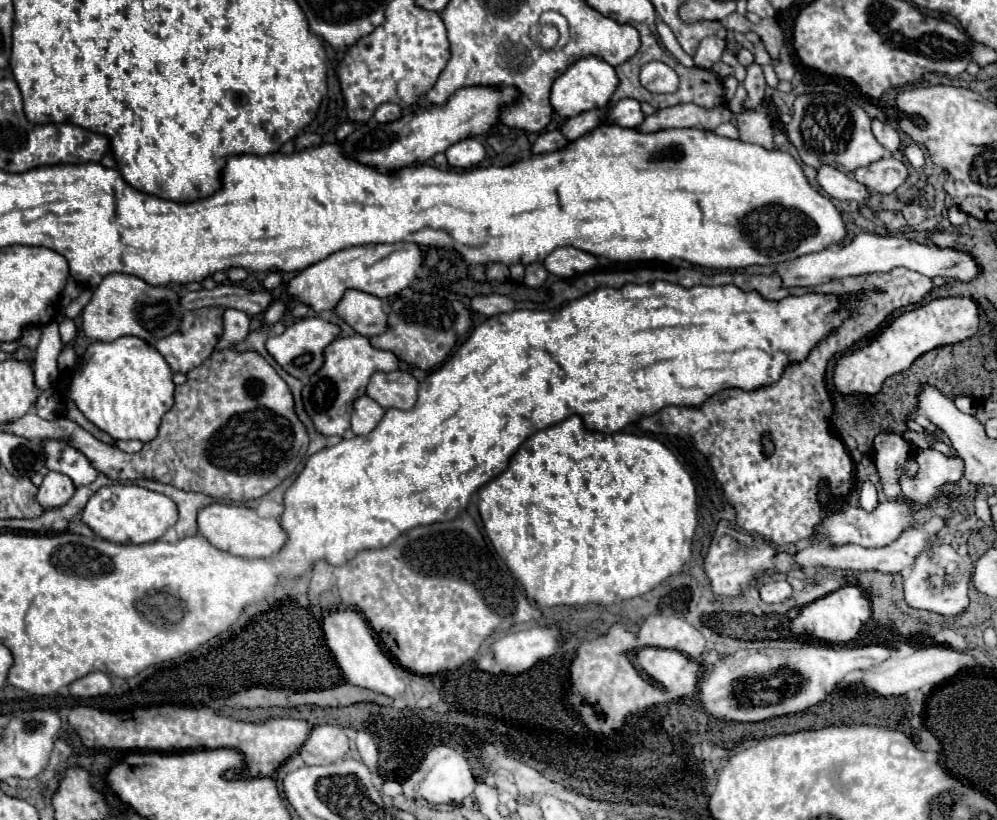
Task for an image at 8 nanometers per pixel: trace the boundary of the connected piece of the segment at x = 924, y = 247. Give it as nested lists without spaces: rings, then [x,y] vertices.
[[[858,234],[846,246],[832,246],[820,252],[812,252],[800,256],[792,264],[782,264],[776,272],[782,276],[784,286],[816,286],[844,276],[858,276],[858,274],[872,274],[872,272],[888,272],[896,266],[904,266],[916,270],[928,278],[944,276],[946,280],[956,282],[970,282],[980,274],[980,262],[972,258],[972,254],[958,250],[958,248],[940,248],[936,244],[920,244],[908,240],[904,236],[878,236],[878,234]]]

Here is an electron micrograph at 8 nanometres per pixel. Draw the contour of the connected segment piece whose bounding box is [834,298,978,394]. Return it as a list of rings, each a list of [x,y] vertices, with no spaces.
[[[940,298],[898,316],[874,342],[850,356],[842,356],[834,368],[834,384],[842,394],[876,394],[884,380],[906,370],[918,356],[936,346],[958,344],[978,332],[978,306],[972,298]]]

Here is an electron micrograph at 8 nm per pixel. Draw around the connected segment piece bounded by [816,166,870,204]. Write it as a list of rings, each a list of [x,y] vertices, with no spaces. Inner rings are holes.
[[[822,166],[818,168],[818,176],[816,176],[818,184],[822,186],[822,190],[836,200],[856,200],[856,202],[864,202],[870,198],[870,190],[856,182],[854,178],[850,178],[848,174],[832,168],[832,166]]]

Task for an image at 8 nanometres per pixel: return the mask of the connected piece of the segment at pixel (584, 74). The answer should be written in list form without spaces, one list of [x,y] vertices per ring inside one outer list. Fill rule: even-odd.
[[[588,56],[588,58],[580,58],[578,62],[574,62],[560,78],[554,80],[552,84],[552,92],[550,92],[550,102],[552,108],[564,116],[564,118],[572,118],[578,116],[580,112],[588,112],[588,110],[602,110],[606,108],[606,104],[610,102],[612,94],[616,92],[618,86],[618,78],[616,72],[610,64],[606,64],[600,58]]]

